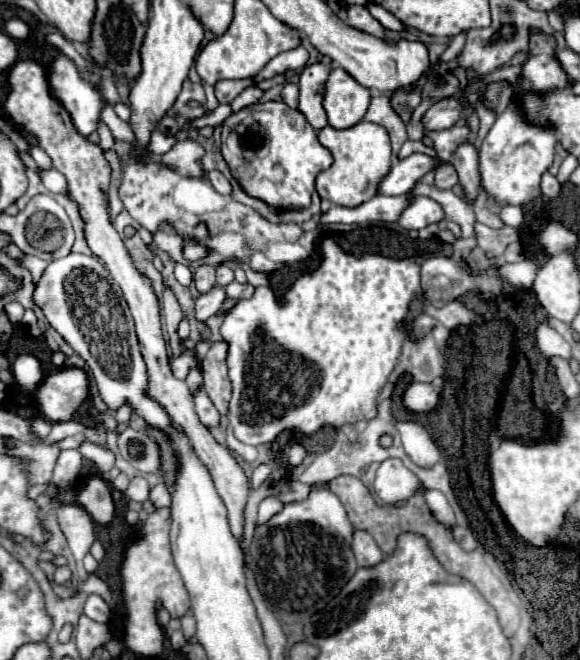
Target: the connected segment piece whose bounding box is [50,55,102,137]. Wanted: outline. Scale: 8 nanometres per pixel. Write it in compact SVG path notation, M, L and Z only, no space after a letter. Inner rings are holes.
M60 55L52 63L50 87L54 91L54 97L70 113L76 129L84 137L88 137L96 129L102 111L98 87L82 81L82 77L78 77L74 63L70 63L70 59L66 59L64 55Z

